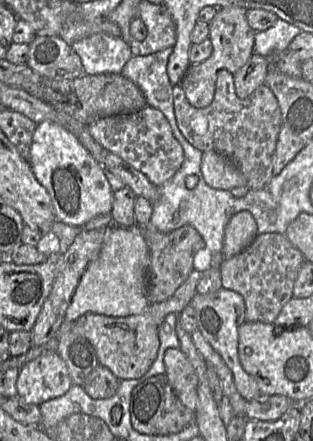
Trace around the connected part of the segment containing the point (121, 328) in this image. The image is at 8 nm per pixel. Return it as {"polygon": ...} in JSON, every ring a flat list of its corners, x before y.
{"polygon":[[194,270,176,292,165,301,150,303,140,314,126,317,86,313,72,322,73,332,87,338,93,345,99,365,108,368,119,380,139,379,151,367,160,346,159,327,169,314,179,315,191,304,202,273]]}

